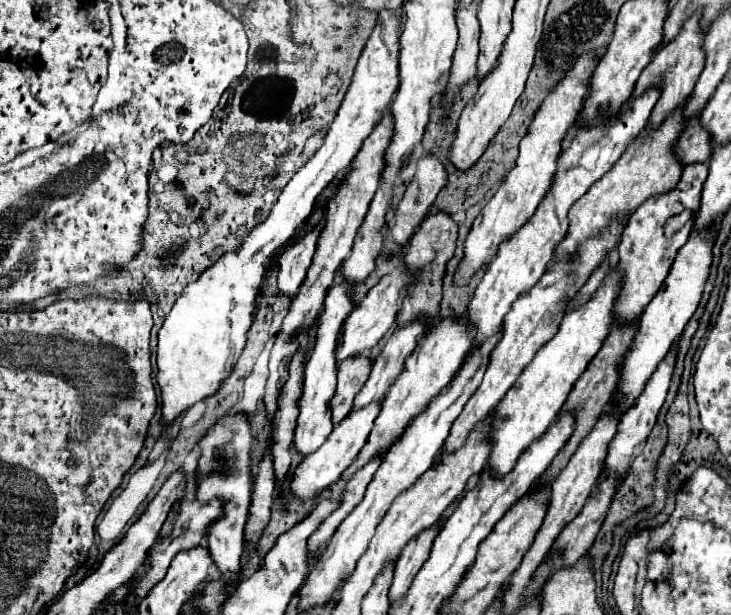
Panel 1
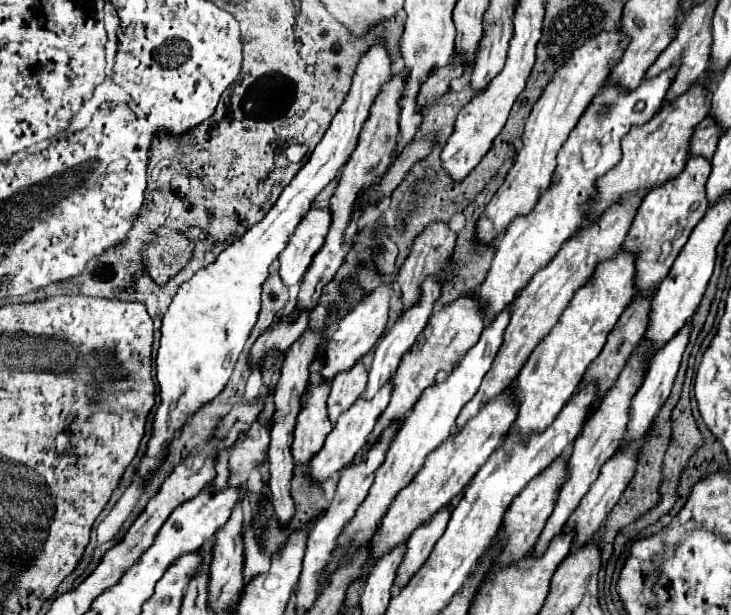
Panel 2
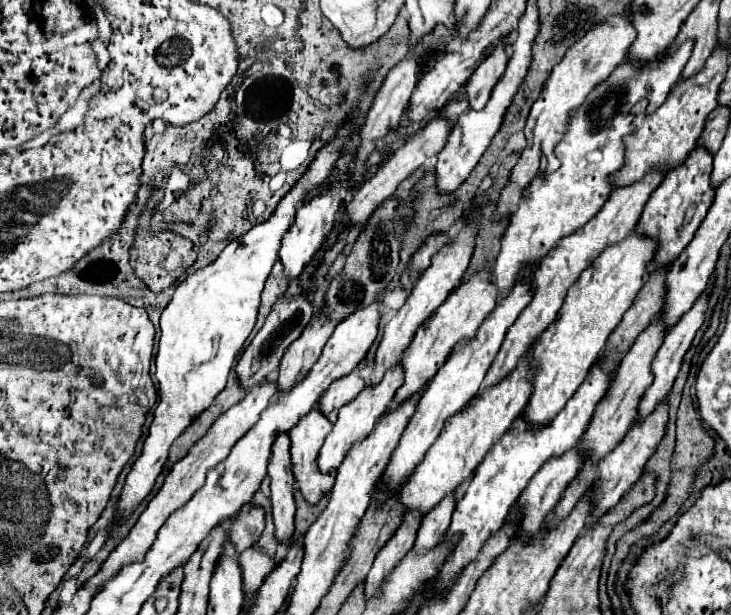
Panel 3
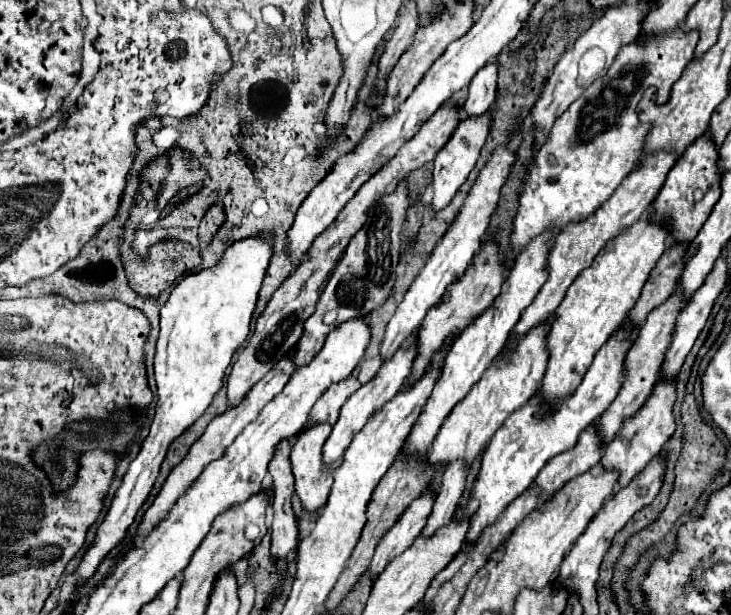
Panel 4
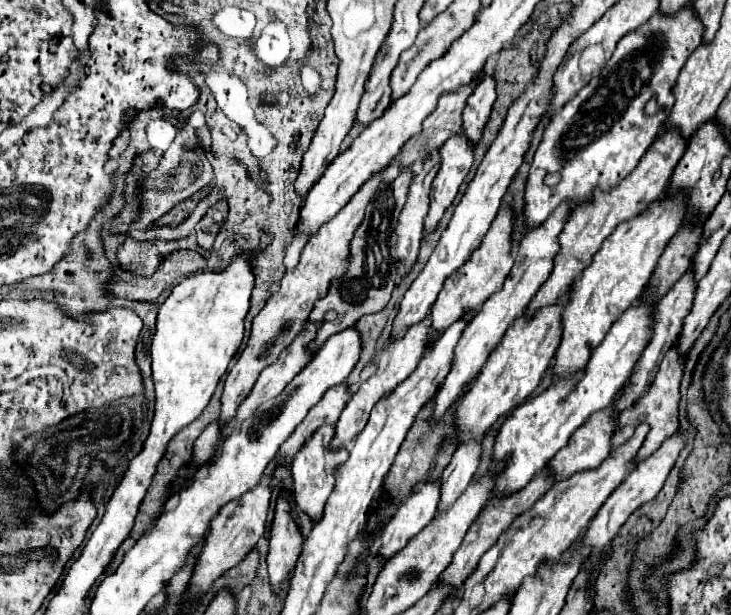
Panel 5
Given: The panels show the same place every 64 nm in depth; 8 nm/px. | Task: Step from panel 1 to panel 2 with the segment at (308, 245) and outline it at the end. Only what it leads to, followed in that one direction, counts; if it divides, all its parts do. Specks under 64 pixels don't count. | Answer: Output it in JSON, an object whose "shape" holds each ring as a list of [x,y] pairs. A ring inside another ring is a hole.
{"shape":[[[310,208],[296,232],[290,236],[286,248],[280,252],[280,278],[284,286],[294,286],[302,280],[314,254],[320,250],[330,226],[330,212]]]}

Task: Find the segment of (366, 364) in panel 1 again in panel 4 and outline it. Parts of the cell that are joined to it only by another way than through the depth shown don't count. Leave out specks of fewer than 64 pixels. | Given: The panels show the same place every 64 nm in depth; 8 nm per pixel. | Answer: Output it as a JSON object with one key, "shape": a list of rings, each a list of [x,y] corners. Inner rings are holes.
{"shape":[[[348,376],[342,382],[332,384],[332,388],[328,388],[328,392],[324,392],[324,396],[320,396],[320,400],[316,402],[316,408],[312,408],[312,416],[308,418],[308,424],[316,424],[316,422],[326,422],[330,426],[334,426],[334,422],[338,420],[340,408],[342,404],[360,388],[362,384],[358,382],[356,376]]]}

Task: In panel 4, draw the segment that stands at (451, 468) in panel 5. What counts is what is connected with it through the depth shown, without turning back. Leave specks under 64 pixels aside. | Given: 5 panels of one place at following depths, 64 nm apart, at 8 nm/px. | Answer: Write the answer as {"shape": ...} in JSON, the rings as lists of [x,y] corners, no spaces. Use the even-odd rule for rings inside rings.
{"shape":[[[452,468],[452,472],[444,472],[444,484],[440,488],[440,496],[436,496],[432,514],[428,516],[428,522],[422,530],[424,538],[430,538],[440,530],[442,526],[448,526],[464,492],[466,484],[466,474],[464,468]]]}

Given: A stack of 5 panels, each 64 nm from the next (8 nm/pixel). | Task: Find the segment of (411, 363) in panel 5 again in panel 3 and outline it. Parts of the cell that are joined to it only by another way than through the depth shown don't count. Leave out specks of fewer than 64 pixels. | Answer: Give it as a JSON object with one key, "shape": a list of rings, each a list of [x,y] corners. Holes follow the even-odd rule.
{"shape":[[[396,364],[396,368],[392,368],[392,372],[386,372],[384,380],[382,380],[372,392],[368,392],[368,388],[364,388],[350,404],[346,404],[346,406],[340,410],[338,420],[336,420],[332,432],[326,436],[326,442],[324,442],[324,446],[320,448],[320,456],[318,456],[318,460],[316,460],[322,474],[328,474],[330,470],[336,470],[336,468],[344,462],[344,458],[346,458],[346,454],[350,452],[352,444],[364,440],[364,438],[372,432],[372,428],[376,426],[376,422],[380,420],[380,416],[382,416],[382,414],[386,412],[386,408],[390,406],[390,402],[392,402],[396,390],[400,388],[400,384],[402,384],[402,368],[400,368],[400,364]]]}

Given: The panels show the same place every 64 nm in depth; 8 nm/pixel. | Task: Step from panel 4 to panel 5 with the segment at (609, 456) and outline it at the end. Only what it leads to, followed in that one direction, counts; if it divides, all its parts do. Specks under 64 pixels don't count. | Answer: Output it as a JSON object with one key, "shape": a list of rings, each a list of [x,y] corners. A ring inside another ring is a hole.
{"shape":[[[670,348],[660,364],[660,372],[656,374],[656,380],[652,382],[652,388],[648,390],[648,396],[644,396],[644,400],[640,400],[640,404],[636,404],[636,408],[628,408],[628,412],[622,412],[618,416],[618,430],[612,436],[612,450],[620,448],[622,444],[628,442],[628,438],[634,436],[636,428],[640,424],[648,424],[650,430],[640,446],[640,450],[636,452],[634,460],[632,460],[632,468],[636,464],[640,464],[642,460],[646,460],[648,456],[652,456],[652,452],[656,452],[660,448],[660,444],[664,440],[668,440],[670,436],[676,434],[678,430],[678,402],[680,402],[680,380],[682,380],[682,370],[684,370],[684,362],[680,362],[678,354],[674,348]]]}

